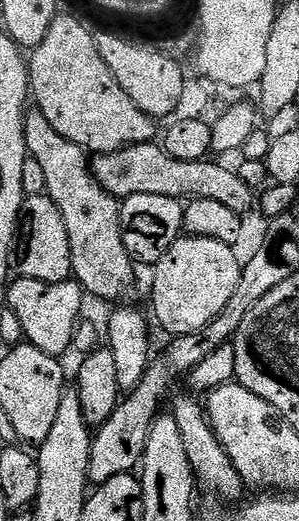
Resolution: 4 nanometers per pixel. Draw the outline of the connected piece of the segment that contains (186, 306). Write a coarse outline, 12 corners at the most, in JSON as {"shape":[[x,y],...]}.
{"shape":[[182,235],[151,270],[169,338],[197,333],[234,296],[237,250]]}

